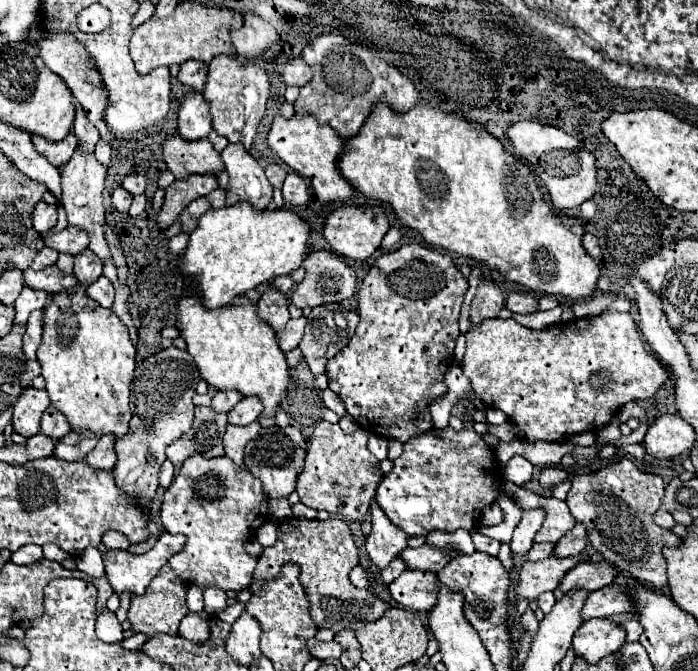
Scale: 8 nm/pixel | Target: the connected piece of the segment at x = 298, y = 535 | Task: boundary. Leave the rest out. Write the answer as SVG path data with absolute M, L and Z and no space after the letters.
M288 518L278 526L278 540L274 546L264 548L262 556L258 558L256 564L256 572L250 584L250 592L260 592L260 588L276 578L282 572L282 566L286 564L296 564L300 568L300 584L306 590L306 598L310 600L310 618L318 628L330 628L334 632L340 632L342 628L346 630L356 630L372 620L378 620L386 608L390 608L390 604L382 602L378 596L374 596L368 590L358 590L352 582L350 582L350 570L358 564L358 548L352 540L352 532L348 528L348 524L340 518L328 518L328 520L301 520L298 518Z

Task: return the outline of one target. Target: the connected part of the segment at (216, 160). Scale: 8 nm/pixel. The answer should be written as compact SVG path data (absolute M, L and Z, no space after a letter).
M178 134L164 142L164 160L168 170L176 178L188 178L192 174L212 174L224 170L220 154L212 148L208 140L186 142Z

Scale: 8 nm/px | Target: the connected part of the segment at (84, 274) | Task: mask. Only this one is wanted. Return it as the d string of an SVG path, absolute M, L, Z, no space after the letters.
M86 248L84 252L80 252L80 254L74 256L74 276L78 278L80 284L88 286L100 274L102 274L102 260L92 250Z

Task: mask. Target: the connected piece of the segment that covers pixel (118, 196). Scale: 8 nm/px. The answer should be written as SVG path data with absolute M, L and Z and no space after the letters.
M116 188L114 192L112 192L112 206L118 210L118 212L128 212L128 208L130 208L130 204L132 204L132 194L130 192L124 192L124 188Z

